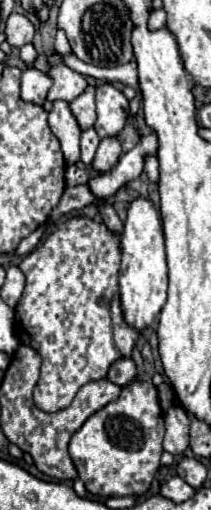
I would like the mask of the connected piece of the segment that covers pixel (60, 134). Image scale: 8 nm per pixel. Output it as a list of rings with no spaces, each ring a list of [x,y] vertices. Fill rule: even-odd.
[[[55,100],[49,112],[49,126],[51,132],[59,138],[67,164],[75,164],[79,160],[79,136],[81,128],[69,108],[69,102]]]

